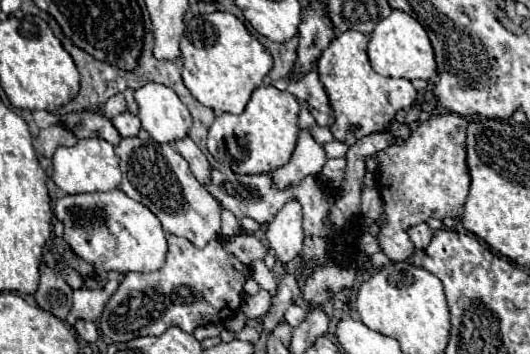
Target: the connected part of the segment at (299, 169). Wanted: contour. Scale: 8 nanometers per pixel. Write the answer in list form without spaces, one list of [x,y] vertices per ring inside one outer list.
[[[301,131],[291,161],[285,167],[271,171],[273,187],[285,189],[289,185],[299,185],[299,181],[303,177],[319,175],[325,161],[327,161],[327,157],[323,153],[323,147],[311,137],[309,131]]]

